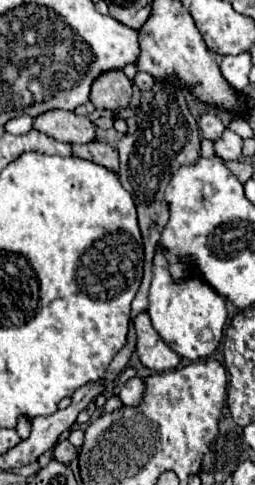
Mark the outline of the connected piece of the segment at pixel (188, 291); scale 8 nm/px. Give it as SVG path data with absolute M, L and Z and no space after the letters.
M157 246L153 258L153 282L149 290L149 310L155 330L167 340L167 344L187 360L201 360L215 352L223 336L223 324L227 320L225 298L213 290L201 276L191 272L185 280L175 282L169 272L165 250Z

